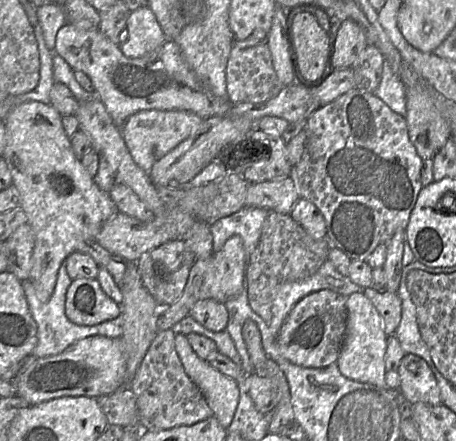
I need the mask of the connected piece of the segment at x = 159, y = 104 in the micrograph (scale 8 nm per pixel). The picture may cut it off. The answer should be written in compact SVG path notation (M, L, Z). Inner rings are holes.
M66 23L57 32L53 53L61 56L74 71L82 71L89 77L113 124L120 130L131 115L142 110L189 111L204 120L214 116L224 116L232 106L227 99L218 100L208 93L185 61L181 49L174 41L166 41L160 48L143 57L129 58L99 29L84 30Z

